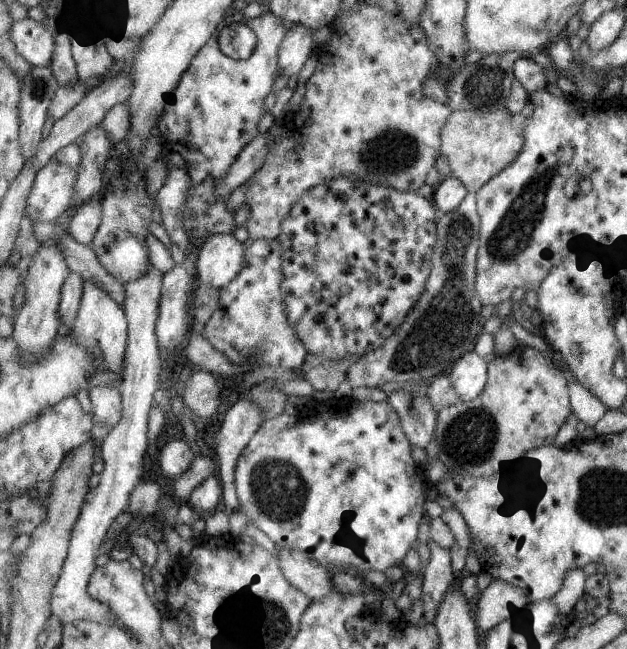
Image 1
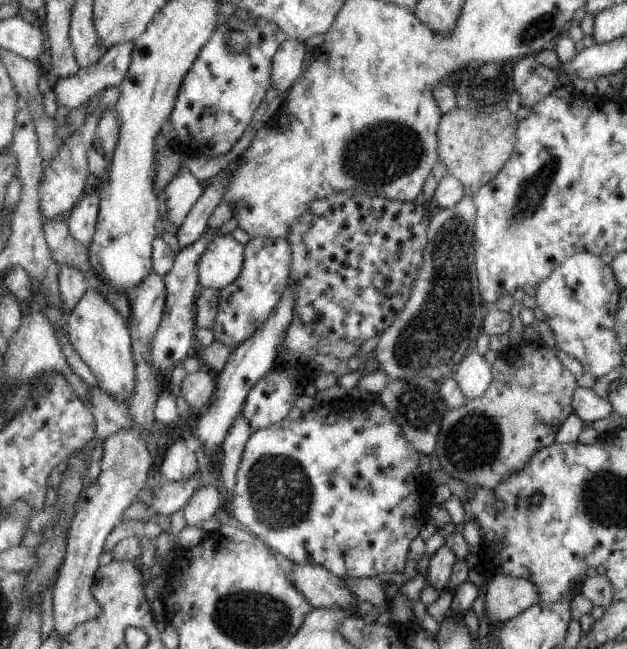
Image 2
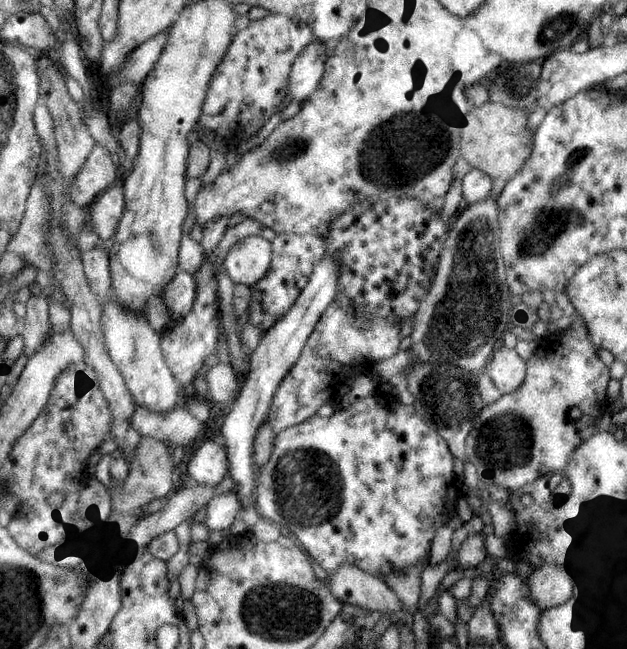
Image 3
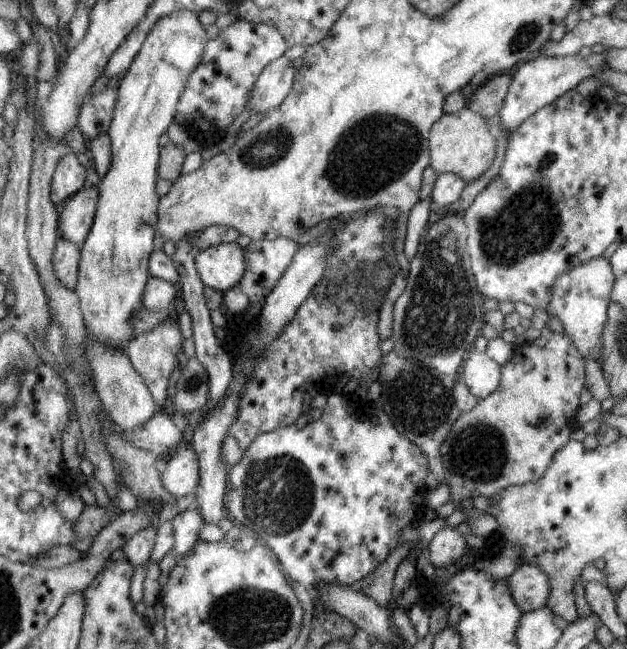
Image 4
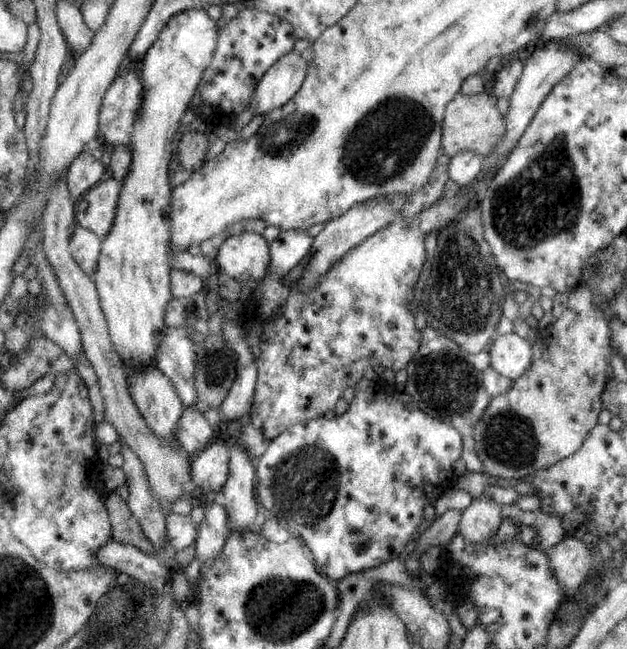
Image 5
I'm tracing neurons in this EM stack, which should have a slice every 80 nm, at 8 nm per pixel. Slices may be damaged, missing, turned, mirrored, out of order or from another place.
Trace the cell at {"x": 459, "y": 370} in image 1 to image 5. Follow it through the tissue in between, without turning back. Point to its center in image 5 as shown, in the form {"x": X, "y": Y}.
{"x": 511, "y": 355}

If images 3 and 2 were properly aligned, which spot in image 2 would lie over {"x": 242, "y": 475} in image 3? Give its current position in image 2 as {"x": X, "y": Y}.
{"x": 214, "y": 480}

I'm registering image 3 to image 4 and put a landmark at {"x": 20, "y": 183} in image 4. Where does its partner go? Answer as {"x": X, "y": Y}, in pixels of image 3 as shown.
{"x": 48, "y": 179}

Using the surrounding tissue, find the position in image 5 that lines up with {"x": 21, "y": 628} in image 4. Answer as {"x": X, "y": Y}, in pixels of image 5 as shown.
{"x": 56, "y": 625}

